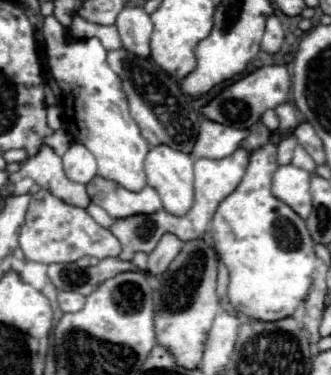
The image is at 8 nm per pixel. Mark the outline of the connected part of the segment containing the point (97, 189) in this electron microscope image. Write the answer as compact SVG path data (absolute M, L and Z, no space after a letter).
M92 178L86 184L88 196L94 204L102 206L112 218L126 218L132 214L152 214L162 208L160 196L152 186L144 186L140 192L124 190L120 184L108 178Z

